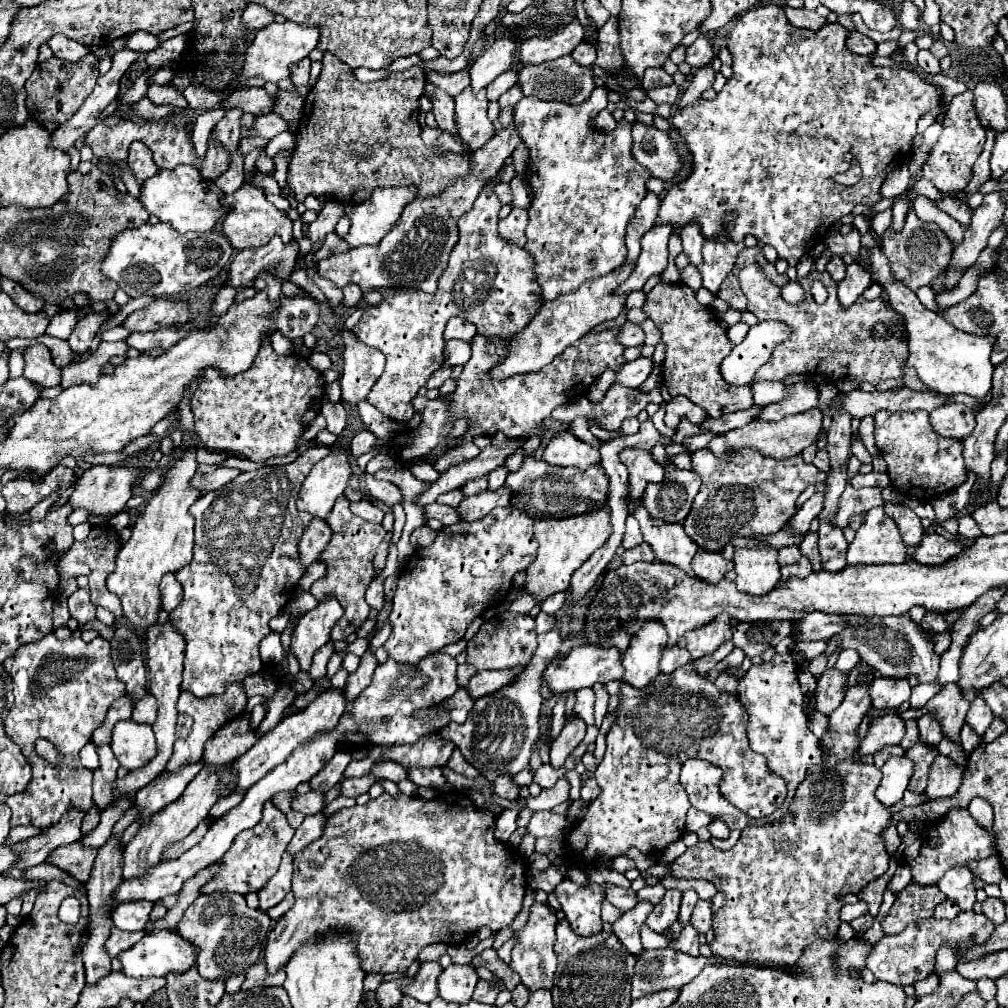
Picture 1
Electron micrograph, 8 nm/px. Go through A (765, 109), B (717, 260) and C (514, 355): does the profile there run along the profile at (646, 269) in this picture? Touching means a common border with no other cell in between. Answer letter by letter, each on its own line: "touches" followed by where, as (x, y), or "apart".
A: touches (668, 223)
B: apart
C: touches (624, 281)

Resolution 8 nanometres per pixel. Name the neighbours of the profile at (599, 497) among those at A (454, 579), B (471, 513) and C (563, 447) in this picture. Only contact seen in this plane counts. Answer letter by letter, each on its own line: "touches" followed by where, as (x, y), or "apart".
A: touches (523, 511)
B: touches (510, 491)
C: touches (568, 466)

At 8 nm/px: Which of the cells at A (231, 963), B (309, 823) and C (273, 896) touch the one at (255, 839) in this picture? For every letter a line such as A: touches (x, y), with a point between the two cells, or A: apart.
A: touches (223, 891)
B: touches (290, 840)
C: touches (274, 874)

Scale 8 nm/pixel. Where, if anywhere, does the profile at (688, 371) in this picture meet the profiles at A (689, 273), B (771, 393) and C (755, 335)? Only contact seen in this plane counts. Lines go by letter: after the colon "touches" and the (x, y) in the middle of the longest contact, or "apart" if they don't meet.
A: touches (688, 286)
B: touches (751, 394)
C: touches (722, 374)

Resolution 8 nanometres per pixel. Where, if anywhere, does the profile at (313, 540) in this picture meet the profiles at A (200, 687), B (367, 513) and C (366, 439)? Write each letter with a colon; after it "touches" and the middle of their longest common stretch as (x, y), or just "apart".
A: touches (299, 544)
B: apart
C: apart

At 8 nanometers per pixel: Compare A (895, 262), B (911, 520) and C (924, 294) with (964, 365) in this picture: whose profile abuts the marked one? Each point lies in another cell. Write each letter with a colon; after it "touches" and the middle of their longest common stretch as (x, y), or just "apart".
A: touches (891, 273)
B: apart
C: touches (925, 306)

